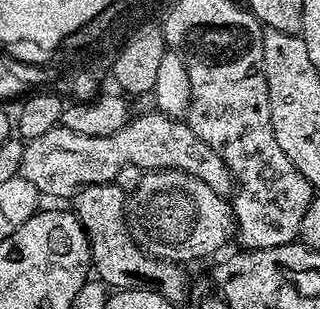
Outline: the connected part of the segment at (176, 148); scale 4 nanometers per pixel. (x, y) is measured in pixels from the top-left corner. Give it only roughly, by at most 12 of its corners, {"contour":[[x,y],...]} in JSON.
{"contour":[[161,113],[88,137],[54,127],[24,143],[19,176],[72,197],[118,171],[190,173],[227,196],[230,169]]}

